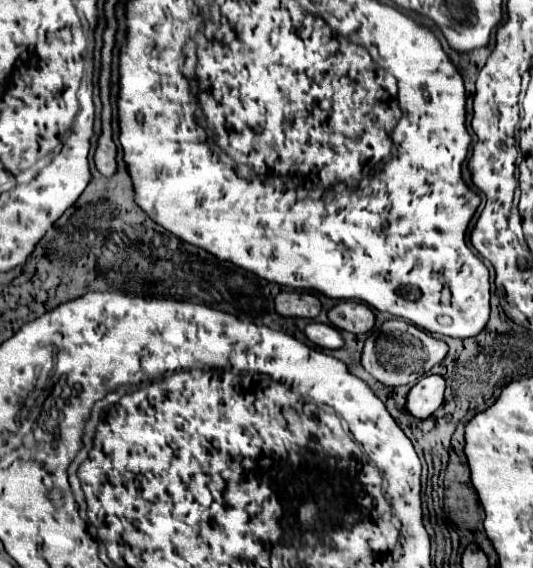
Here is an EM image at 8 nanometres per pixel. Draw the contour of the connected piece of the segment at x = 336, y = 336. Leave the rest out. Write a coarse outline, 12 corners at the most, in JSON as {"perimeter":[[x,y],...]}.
{"perimeter":[[308,324],[306,338],[320,348],[334,350],[344,344],[330,324]]}

